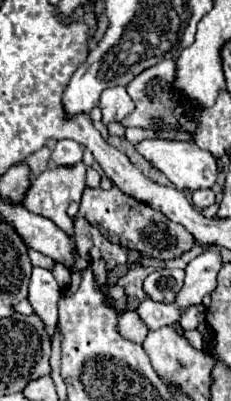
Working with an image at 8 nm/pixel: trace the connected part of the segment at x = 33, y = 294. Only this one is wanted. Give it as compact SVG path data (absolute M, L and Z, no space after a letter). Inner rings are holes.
M33 268L31 280L29 280L29 296L27 300L33 306L33 312L43 320L45 332L49 338L55 334L57 326L57 298L61 294L61 288L51 274L51 270L45 268Z

